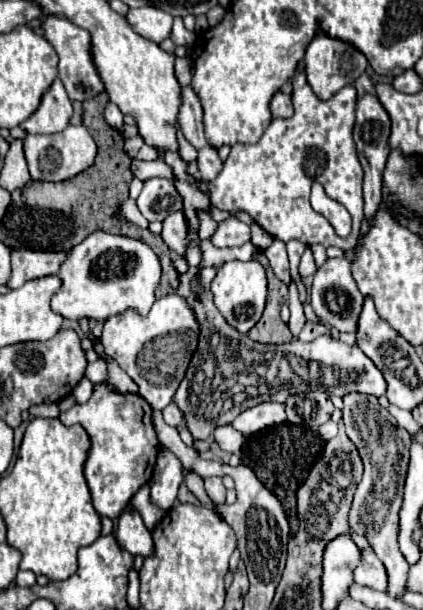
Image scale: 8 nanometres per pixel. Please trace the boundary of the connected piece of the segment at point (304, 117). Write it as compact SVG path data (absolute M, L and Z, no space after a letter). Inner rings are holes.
M300 70L294 78L294 116L288 120L272 120L266 128L262 138L256 144L234 144L228 160L224 162L224 170L218 174L216 180L208 184L212 204L220 210L244 210L258 222L270 236L280 238L282 242L300 240L304 244L322 244L322 246L338 246L342 250L352 250L360 238L360 226L364 220L364 198L362 198L362 166L356 156L356 146L352 140L352 126L354 126L354 106L356 106L356 88L344 86L334 98L322 102L314 96L312 88L306 82L304 72ZM312 182L320 182L326 188L326 194L338 200L352 216L352 232L348 238L340 238L330 222L310 206L310 186Z

